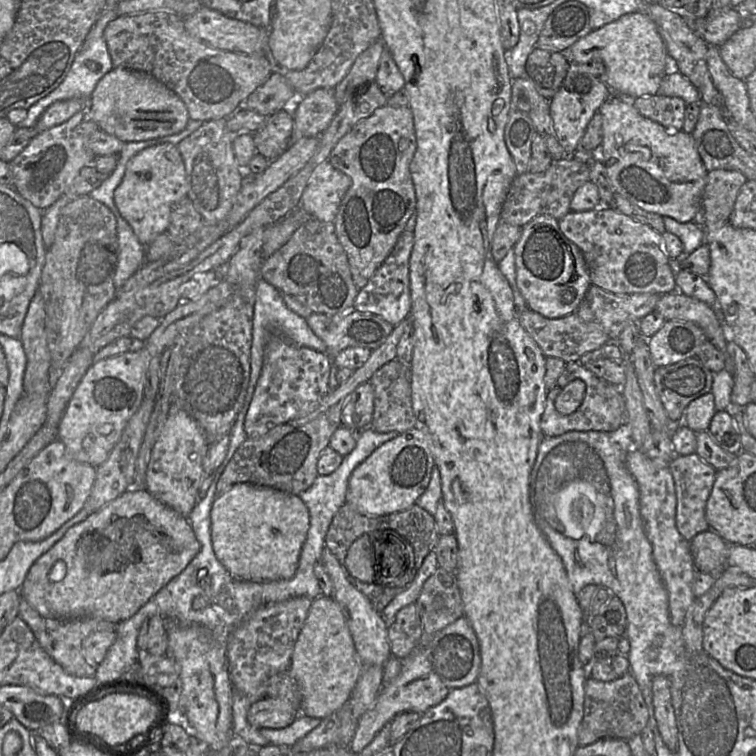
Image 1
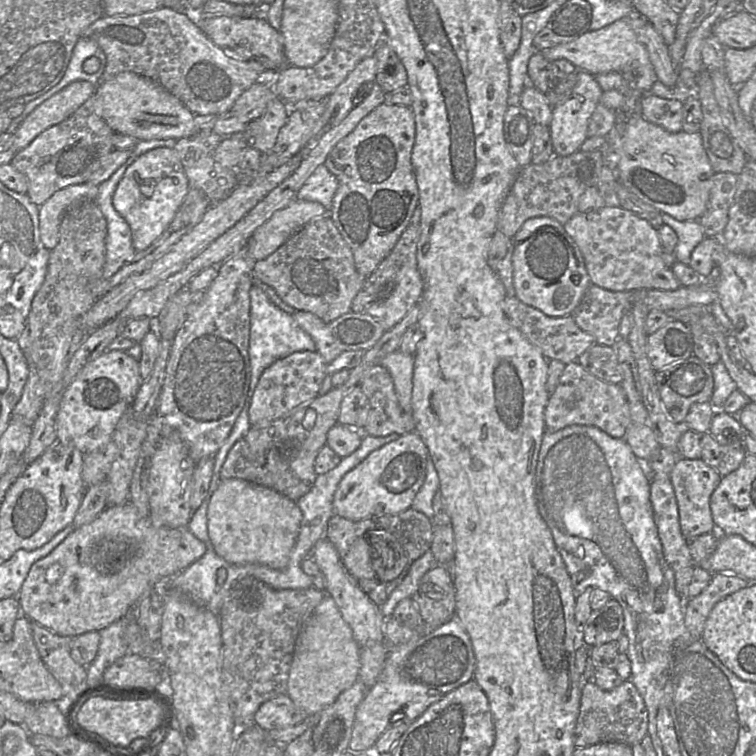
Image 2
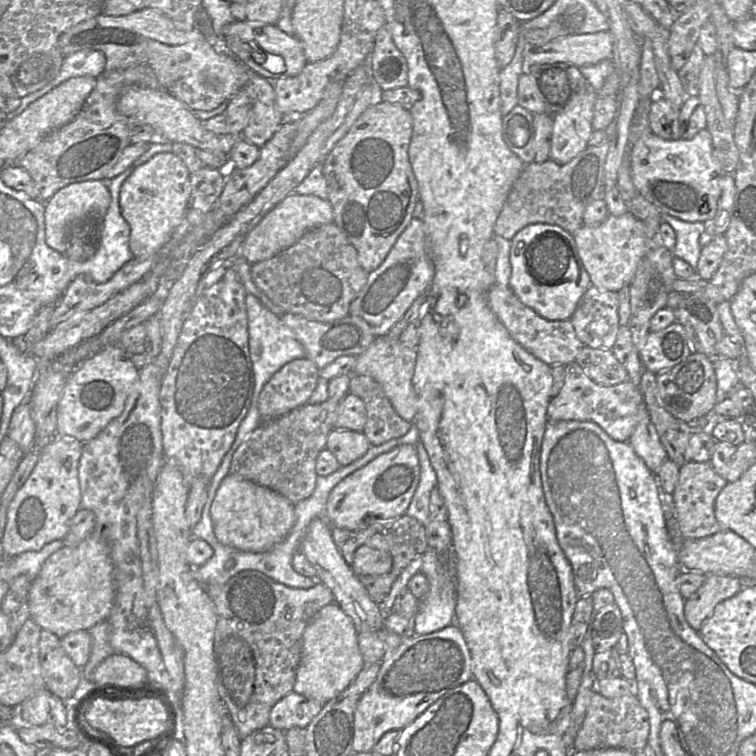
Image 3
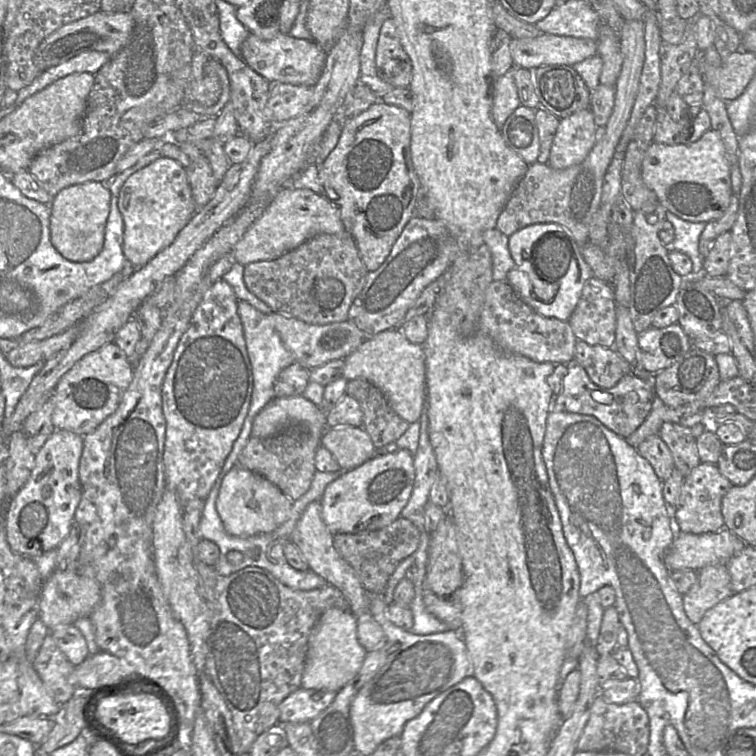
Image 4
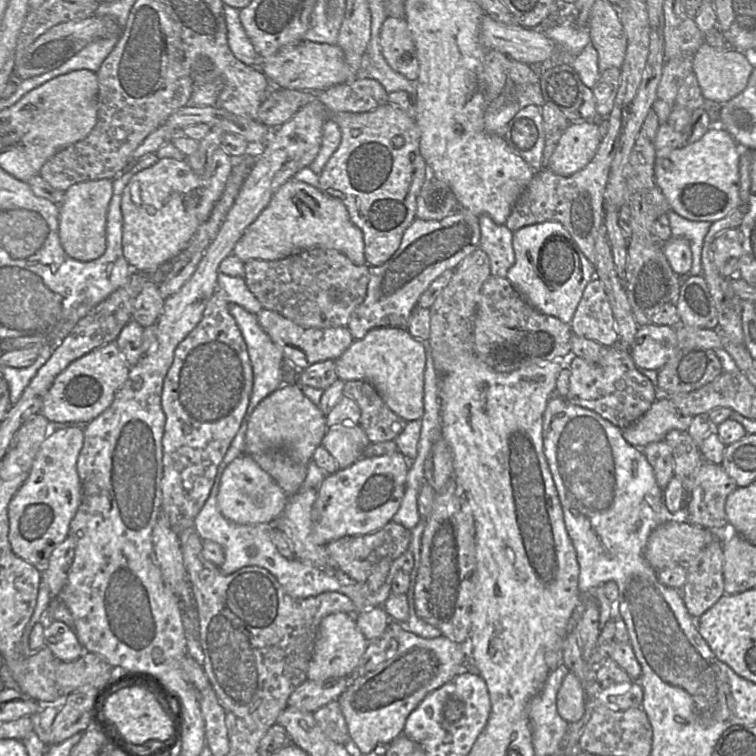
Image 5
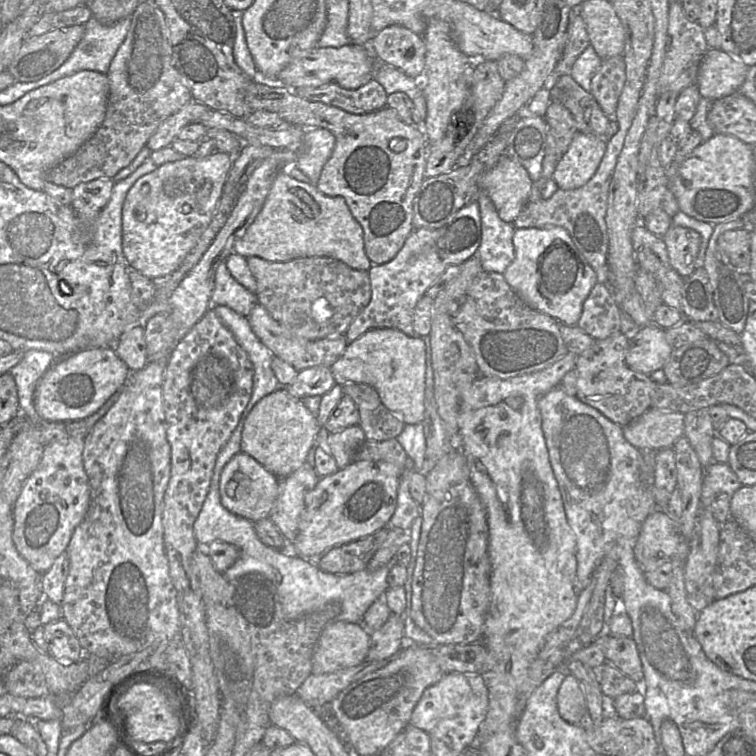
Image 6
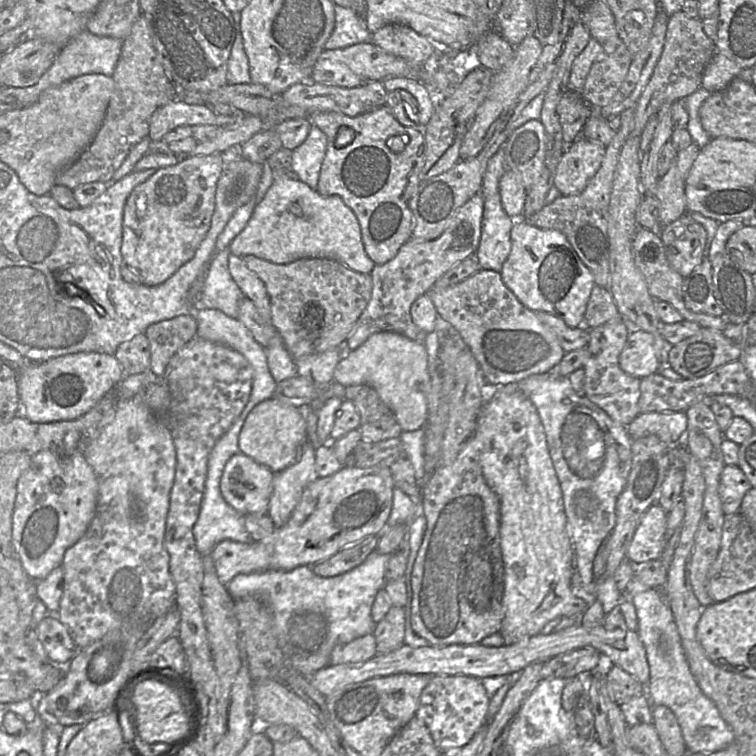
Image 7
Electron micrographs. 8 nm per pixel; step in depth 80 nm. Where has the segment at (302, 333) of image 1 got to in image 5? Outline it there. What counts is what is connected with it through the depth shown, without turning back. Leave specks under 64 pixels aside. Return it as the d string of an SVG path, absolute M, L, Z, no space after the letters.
M234 303L229 304L229 311L232 317L235 319L241 334L244 338L244 341L247 346L248 355L252 364L253 369L253 388L252 393L250 396L249 405L247 408L247 411L245 413L245 416L247 416L247 412L254 411L256 406L268 395L276 391L278 388L280 388L282 383L282 376L284 371L284 364L286 363L282 350L271 340L271 338L268 336L268 334L262 329L260 324L258 323L256 314L253 314L247 310L245 310L242 306Z

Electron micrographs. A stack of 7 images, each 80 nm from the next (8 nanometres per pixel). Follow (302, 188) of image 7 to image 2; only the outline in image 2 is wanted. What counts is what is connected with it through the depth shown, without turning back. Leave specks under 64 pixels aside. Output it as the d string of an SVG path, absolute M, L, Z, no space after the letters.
M295 199L253 232L247 242L251 256L264 260L306 224L326 214L329 212L319 202Z

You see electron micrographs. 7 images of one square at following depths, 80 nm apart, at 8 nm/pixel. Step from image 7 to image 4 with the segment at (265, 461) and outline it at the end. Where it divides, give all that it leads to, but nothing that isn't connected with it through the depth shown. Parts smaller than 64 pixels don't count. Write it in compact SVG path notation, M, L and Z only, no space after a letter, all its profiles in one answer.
M303 395L274 397L256 415L251 436L270 438L293 426L299 426L313 437L321 438L329 429L326 425L326 411Z

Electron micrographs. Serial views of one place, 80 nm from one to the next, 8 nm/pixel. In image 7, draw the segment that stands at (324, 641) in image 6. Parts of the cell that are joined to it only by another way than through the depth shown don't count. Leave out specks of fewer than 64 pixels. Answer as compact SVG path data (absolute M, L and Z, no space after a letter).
M367 634L337 645L331 653L329 665L363 663L376 655L376 639L373 634Z

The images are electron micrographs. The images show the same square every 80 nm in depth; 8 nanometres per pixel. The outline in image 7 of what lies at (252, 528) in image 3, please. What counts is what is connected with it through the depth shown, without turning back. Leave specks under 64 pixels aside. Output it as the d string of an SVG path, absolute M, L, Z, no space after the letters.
M238 452L226 463L220 491L225 501L242 515L267 514L274 473Z

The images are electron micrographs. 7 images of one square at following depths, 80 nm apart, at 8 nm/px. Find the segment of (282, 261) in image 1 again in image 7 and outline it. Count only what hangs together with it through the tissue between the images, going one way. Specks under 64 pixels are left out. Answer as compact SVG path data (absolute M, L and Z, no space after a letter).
M246 255L243 258L247 267L265 284L271 305L272 324L294 359L344 347L345 340L370 301L370 274L353 271L328 258L301 258L287 264L275 264L254 255Z

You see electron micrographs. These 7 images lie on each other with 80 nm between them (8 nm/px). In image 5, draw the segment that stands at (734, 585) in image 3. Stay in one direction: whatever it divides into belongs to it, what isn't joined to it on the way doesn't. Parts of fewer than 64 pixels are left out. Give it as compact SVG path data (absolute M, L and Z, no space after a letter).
M716 538L685 565L687 579L681 593L692 617L699 618L724 595L723 561L722 541Z

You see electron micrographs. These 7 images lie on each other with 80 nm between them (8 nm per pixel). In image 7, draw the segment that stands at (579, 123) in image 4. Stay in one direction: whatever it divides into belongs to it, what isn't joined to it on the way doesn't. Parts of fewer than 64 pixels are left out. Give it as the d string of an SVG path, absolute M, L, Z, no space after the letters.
M584 136L569 144L554 174L554 185L562 195L583 192L601 166L606 147Z

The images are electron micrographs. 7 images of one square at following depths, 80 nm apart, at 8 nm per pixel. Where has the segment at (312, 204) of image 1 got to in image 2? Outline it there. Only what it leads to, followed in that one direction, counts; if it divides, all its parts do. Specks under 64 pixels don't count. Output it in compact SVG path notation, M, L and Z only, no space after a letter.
M321 164L317 166L300 188L297 199L319 202L329 212L337 187L336 177L324 164Z

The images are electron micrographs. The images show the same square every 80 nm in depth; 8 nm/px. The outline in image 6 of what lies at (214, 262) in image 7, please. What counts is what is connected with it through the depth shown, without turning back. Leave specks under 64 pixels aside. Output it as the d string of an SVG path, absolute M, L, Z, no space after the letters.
M225 261L221 262L215 272L211 304L227 306L247 317L256 303L255 294L236 281L229 272Z

